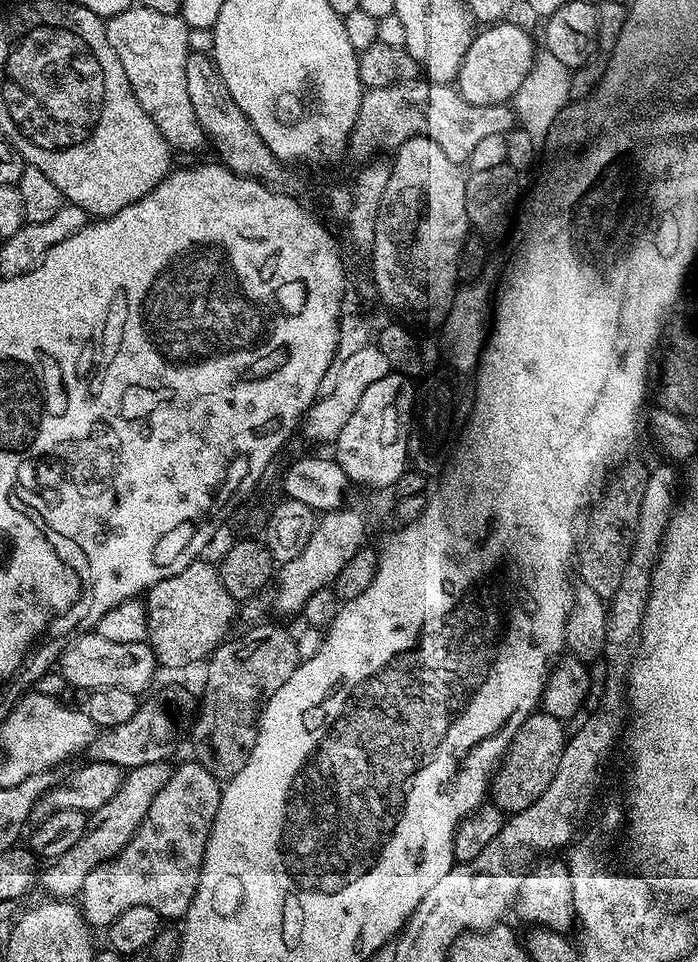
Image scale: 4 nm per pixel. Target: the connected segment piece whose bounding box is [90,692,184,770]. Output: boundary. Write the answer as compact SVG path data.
M176 692L165 700L144 700L140 709L130 718L130 722L122 722L122 726L105 728L90 745L92 760L105 760L117 764L125 770L138 766L165 763L172 752L172 739L176 736L175 716L184 704L184 696Z

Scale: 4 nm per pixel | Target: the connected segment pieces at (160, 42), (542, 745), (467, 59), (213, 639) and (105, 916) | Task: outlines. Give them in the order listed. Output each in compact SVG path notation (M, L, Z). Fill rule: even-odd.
M133 6L107 17L104 25L106 38L126 70L126 78L134 98L146 110L146 114L175 151L194 152L206 144L186 89L186 62L190 53L188 35L190 29L179 14L158 14Z
M535 712L528 716L528 721L520 727L518 734L510 742L504 759L500 761L498 771L492 777L490 800L501 812L516 816L526 806L534 806L542 798L546 786L550 786L558 762L562 762L562 750L566 743L565 725L545 712Z
M497 22L481 27L475 33L456 71L454 87L460 97L474 106L503 104L515 96L522 78L532 66L532 36L520 24Z
M203 558L193 560L186 570L149 588L146 593L146 643L152 647L157 665L161 669L184 668L211 657L225 639L224 631L231 624L236 608L238 602L220 582L217 565Z
M189 762L172 768L170 778L162 786L162 790L154 794L154 802L150 802L150 810L146 810L146 816L142 818L142 824L130 838L130 842L126 842L126 846L117 856L102 862L102 866L94 866L94 870L86 874L86 882L82 882L78 897L78 907L89 928L106 930L112 925L114 918L118 918L118 914L123 914L134 906L150 906L150 910L154 910L168 922L179 921L185 916L198 890L206 842L210 838L214 814L218 814L221 791L221 781L215 780L210 772L198 763Z

